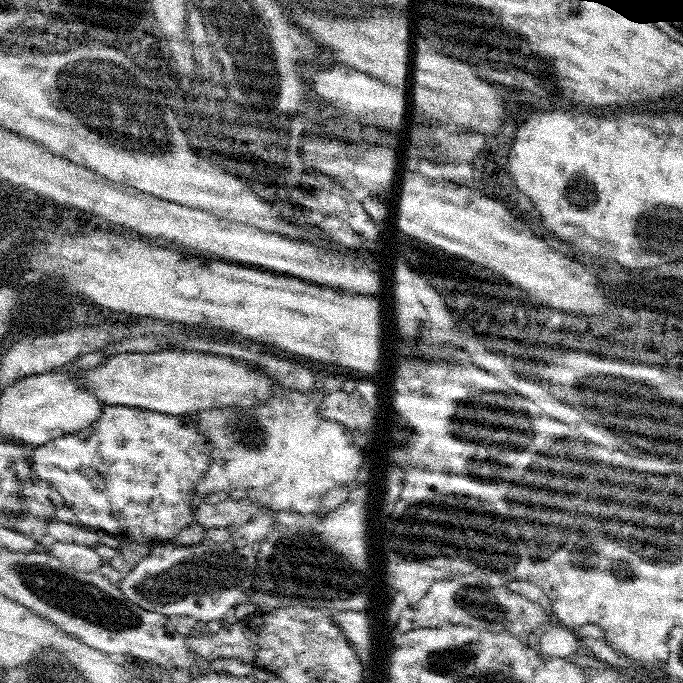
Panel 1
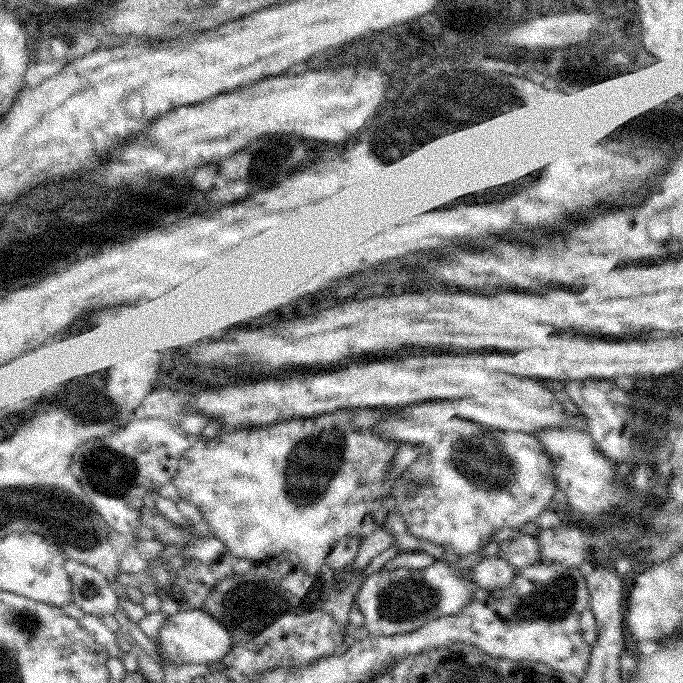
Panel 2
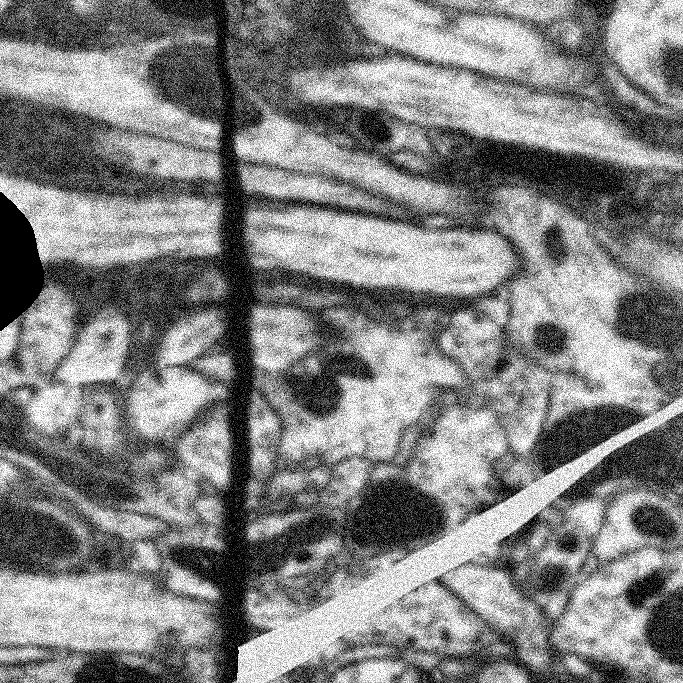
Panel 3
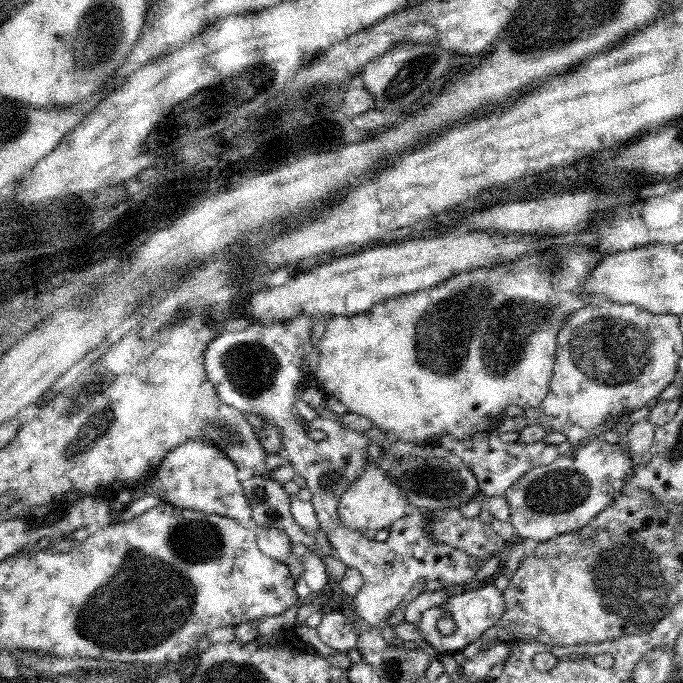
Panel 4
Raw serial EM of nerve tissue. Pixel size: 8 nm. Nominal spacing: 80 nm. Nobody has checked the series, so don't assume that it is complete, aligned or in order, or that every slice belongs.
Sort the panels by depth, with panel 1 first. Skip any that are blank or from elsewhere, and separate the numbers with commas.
1, 3, 2, 4

